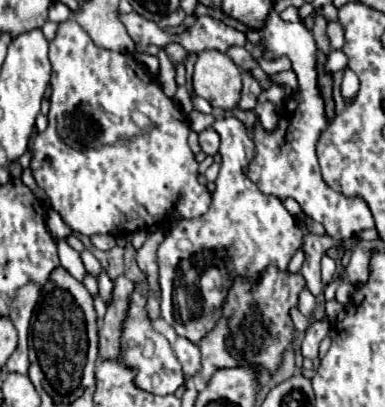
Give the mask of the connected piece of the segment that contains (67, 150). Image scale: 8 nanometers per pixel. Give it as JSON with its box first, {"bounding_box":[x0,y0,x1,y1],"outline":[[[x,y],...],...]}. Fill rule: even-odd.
{"bounding_box":[30,19,210,237],"outline":[[[72,19],[64,21],[58,25],[58,33],[56,33],[56,39],[50,43],[50,63],[52,63],[52,97],[50,97],[50,113],[48,113],[48,129],[38,133],[36,135],[36,141],[34,141],[34,147],[32,147],[32,161],[30,161],[30,169],[32,169],[32,175],[36,179],[36,185],[40,189],[44,189],[44,193],[50,197],[50,203],[52,203],[52,209],[56,209],[60,213],[60,217],[64,219],[64,223],[74,231],[74,233],[82,233],[86,237],[92,237],[92,235],[116,235],[116,233],[122,233],[122,231],[140,231],[140,229],[146,229],[146,227],[154,227],[156,223],[160,223],[168,213],[174,213],[176,217],[184,217],[184,219],[192,219],[192,217],[200,217],[202,213],[208,211],[208,205],[210,205],[210,193],[206,191],[204,185],[198,183],[198,163],[194,161],[194,153],[190,151],[188,147],[188,133],[190,133],[190,127],[188,127],[188,121],[186,121],[186,115],[174,105],[172,99],[168,99],[164,93],[162,93],[162,87],[160,83],[156,81],[156,77],[152,77],[150,73],[146,73],[140,63],[136,65],[136,59],[130,55],[130,53],[116,53],[116,51],[108,51],[108,49],[100,49],[92,43],[92,39],[88,39],[88,33]],[[138,111],[142,113],[146,119],[148,119],[148,125],[142,129],[138,125],[132,123],[132,113]],[[182,193],[182,209],[176,209],[176,197]]]}

